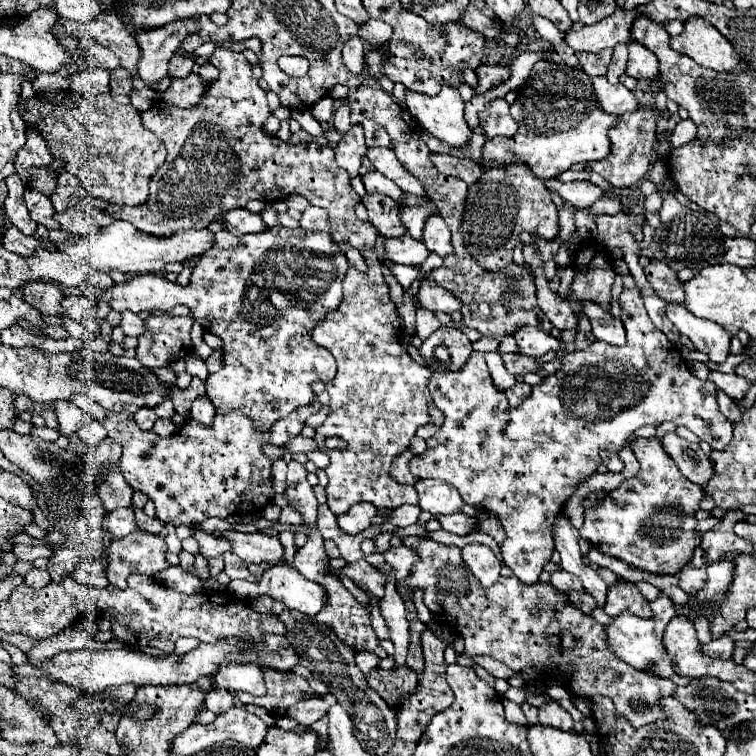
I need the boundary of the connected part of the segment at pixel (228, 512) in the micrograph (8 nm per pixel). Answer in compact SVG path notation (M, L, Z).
M315 400L309 406L299 406L291 414L281 418L279 422L275 422L267 432L257 430L253 426L253 420L245 414L217 412L215 422L211 426L203 426L203 424L195 422L193 418L187 418L177 428L177 432L167 438L163 438L151 430L141 430L135 424L133 414L125 414L125 412L117 414L117 412L105 410L105 414L99 414L97 420L105 426L107 434L113 440L117 440L123 448L119 466L121 466L121 472L123 472L127 484L133 490L141 490L155 502L159 520L163 520L165 524L171 524L175 528L185 526L195 532L197 526L211 516L217 516L221 520L225 520L233 514L257 514L259 516L275 498L273 480L271 480L271 460L263 454L263 444L269 442L275 446L285 446L290 438L300 434L305 426L307 416L319 412L319 408L321 408L319 400Z

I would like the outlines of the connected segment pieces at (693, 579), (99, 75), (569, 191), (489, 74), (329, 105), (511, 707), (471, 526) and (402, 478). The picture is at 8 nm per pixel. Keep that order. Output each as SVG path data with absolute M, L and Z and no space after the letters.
M687 566L687 568L683 568L681 574L679 574L679 586L681 586L685 592L689 592L689 594L697 592L697 590L703 586L703 582L705 582L705 568Z
M99 64L79 70L69 76L69 88L73 92L83 92L89 96L95 96L99 92L109 90L109 72L101 68Z
M553 178L553 180L545 180L545 186L549 190L553 190L553 192L557 192L563 200L569 200L571 204L575 204L579 210L591 208L593 202L599 200L605 194L603 188L599 188L599 186L591 184L591 182L581 182L581 180L563 184L557 178Z
M481 64L477 70L477 76L479 76L479 86L475 88L475 92L483 92L483 90L489 90L505 80L509 80L511 76L511 70L509 66L501 66L501 64Z
M331 96L321 98L321 100L311 108L311 114L315 116L315 120L331 120L331 116L333 116L333 98L331 98Z
M503 700L503 706L505 706L505 718L513 724L519 724L519 726L525 726L527 720L525 720L525 714L521 710L519 704L513 704L511 700Z
M451 514L451 516L445 516L445 518L437 518L437 520L441 522L443 530L459 534L459 536L467 536L467 534L479 530L477 520L467 516L467 514Z
M407 448L401 456L397 456L395 460L393 460L393 466L391 466L391 474L393 474L393 478L397 478L401 484L415 484L419 478L413 474L413 472L409 472L409 462L415 458L415 454L411 452L411 448Z

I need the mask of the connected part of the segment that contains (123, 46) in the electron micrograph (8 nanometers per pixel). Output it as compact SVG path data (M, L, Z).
M99 14L95 20L91 20L85 26L85 34L93 40L97 40L101 46L109 48L119 60L121 66L129 72L135 74L137 60L141 56L141 48L137 40L127 32L125 24L117 14Z

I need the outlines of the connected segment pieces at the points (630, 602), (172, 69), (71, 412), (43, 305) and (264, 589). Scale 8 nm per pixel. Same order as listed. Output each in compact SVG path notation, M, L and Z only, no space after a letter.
M619 580L615 586L609 588L607 604L605 604L605 614L617 616L621 612L633 612L635 616L641 616L641 618L651 616L649 602L643 598L639 588L631 582L623 582L623 580Z
M175 54L169 62L169 76L177 76L177 78L189 76L191 70L193 70L193 64L195 64L195 56Z
M67 400L55 402L55 414L57 414L59 430L61 430L63 436L69 436L69 434L77 432L83 422L91 420L79 406L75 406L73 402L67 402Z
M43 280L27 282L21 288L21 294L23 294L23 300L29 302L31 306L35 306L41 314L51 314L51 316L63 314L63 310L61 310L63 292L53 282L43 282Z
M281 564L271 566L263 572L261 582L250 583L246 580L232 580L228 585L231 594L238 600L249 601L263 594L273 596L291 610L315 616L323 608L325 592L317 582L311 582L297 574L293 566Z

